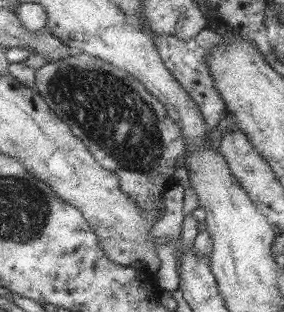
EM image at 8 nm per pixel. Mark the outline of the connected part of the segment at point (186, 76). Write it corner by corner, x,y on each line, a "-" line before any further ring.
203,28
190,39
182,41
171,35
155,34
151,32
151,38
154,38
155,49
159,51
159,57
162,58
163,65
170,70
171,77
179,82
179,85
187,91
187,95
191,97
202,114
203,121
207,125
207,130
210,131
213,127
220,125
227,116
226,105
223,102
223,97
219,96
219,92
215,90
213,78
210,75
210,69
207,68
207,53
213,48
219,48
224,45
222,39
215,32

